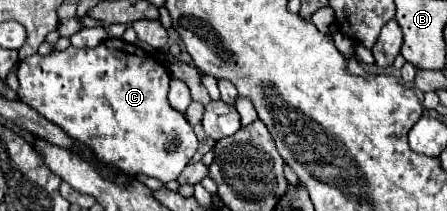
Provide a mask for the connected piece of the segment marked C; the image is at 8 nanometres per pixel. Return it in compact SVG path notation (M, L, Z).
M104 39L94 49L68 47L64 51L52 51L50 55L32 55L22 61L18 71L18 97L26 105L34 107L48 121L62 127L72 139L86 145L94 155L124 173L156 177L162 183L178 179L182 169L190 163L196 153L198 139L194 129L182 113L168 107L168 83L170 73L144 49L126 43L122 39Z

